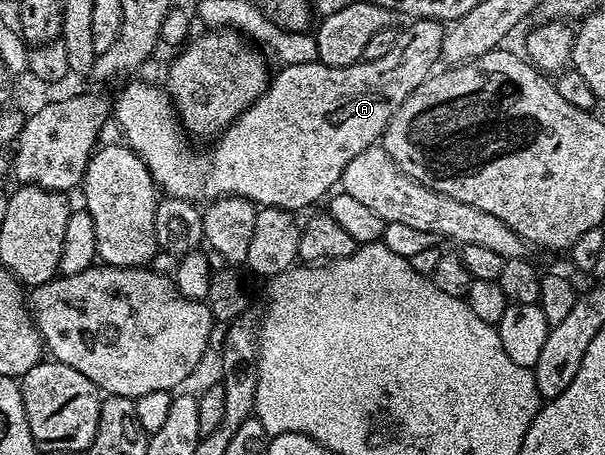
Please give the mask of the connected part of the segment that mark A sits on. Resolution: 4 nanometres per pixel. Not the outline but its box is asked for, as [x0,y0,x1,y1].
[111,19,445,213]

